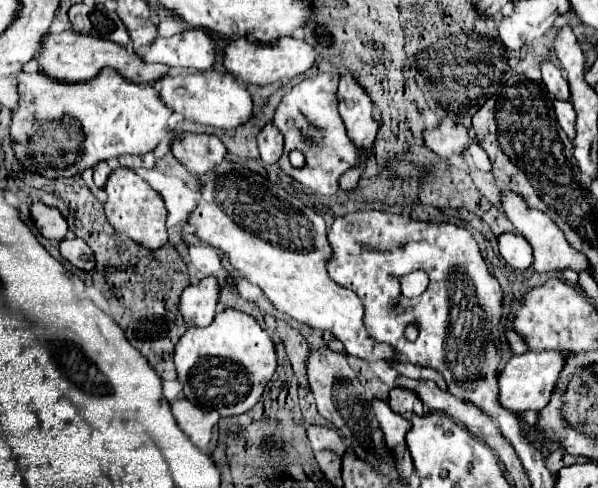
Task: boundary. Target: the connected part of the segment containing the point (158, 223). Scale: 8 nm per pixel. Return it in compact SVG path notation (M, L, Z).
M118 167L110 173L104 191L108 193L108 199L104 203L108 223L118 231L128 235L132 241L146 245L148 249L158 249L168 243L168 233L166 233L166 207L162 197L138 175L134 175L126 167Z

